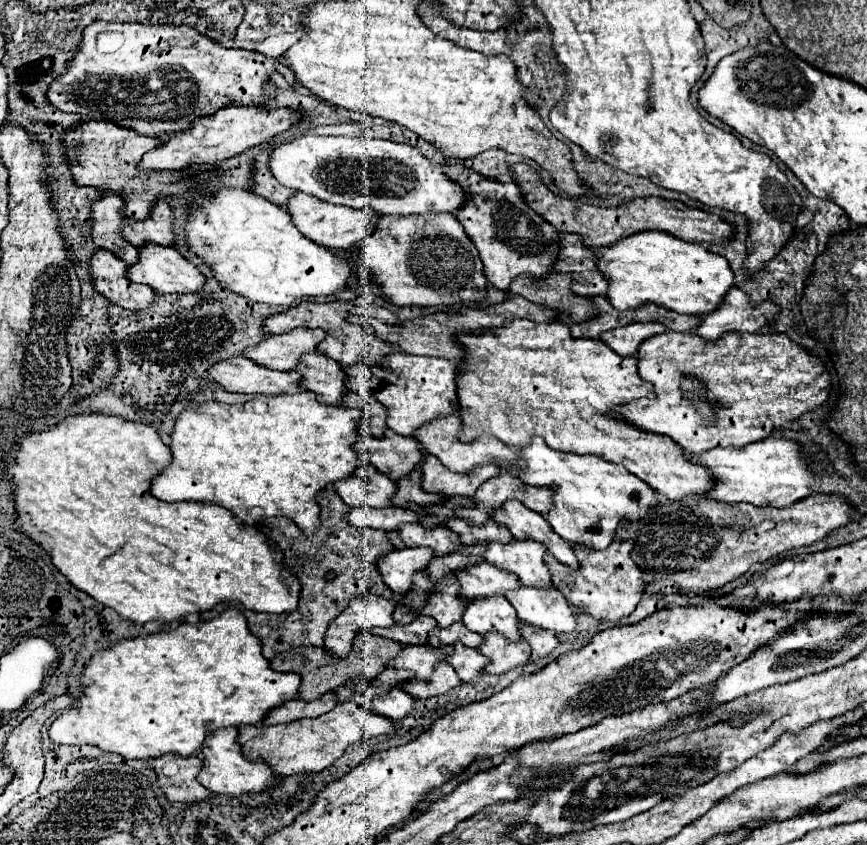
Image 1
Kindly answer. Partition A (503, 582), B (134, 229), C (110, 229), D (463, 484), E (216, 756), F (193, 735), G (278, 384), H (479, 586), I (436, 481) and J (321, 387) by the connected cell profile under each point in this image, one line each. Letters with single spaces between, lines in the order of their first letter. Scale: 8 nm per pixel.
A H
B
C
D I
E
F
G
J

